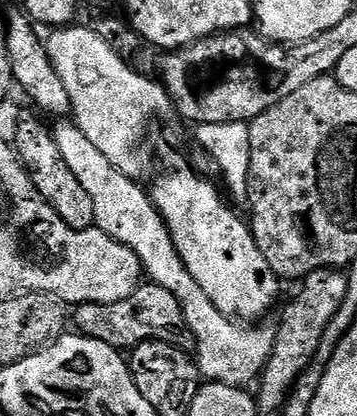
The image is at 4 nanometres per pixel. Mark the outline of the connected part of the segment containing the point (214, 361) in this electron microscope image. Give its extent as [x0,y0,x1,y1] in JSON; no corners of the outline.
[53,121,275,388]

